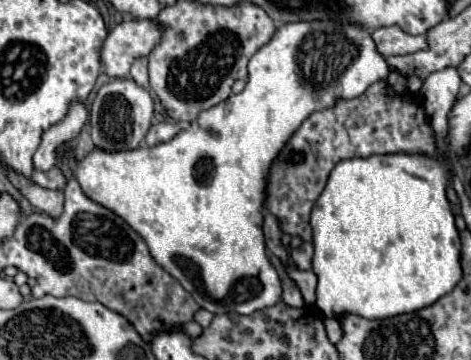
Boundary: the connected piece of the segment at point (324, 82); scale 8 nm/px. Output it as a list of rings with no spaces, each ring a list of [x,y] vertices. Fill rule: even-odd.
[[[313,21],[313,23],[291,23],[291,25],[281,25],[281,29],[275,31],[273,39],[261,47],[249,61],[249,79],[247,79],[247,87],[239,93],[239,95],[229,95],[225,101],[221,101],[219,105],[203,111],[189,129],[177,133],[171,141],[167,143],[159,143],[155,147],[139,147],[135,151],[119,151],[119,153],[103,153],[99,149],[93,149],[87,157],[79,159],[75,163],[75,173],[77,173],[77,181],[83,189],[83,193],[87,197],[91,197],[95,203],[111,209],[113,213],[117,213],[119,217],[123,217],[131,229],[135,229],[147,243],[151,257],[167,271],[171,273],[181,285],[183,289],[187,289],[191,293],[191,297],[197,301],[199,307],[215,313],[239,313],[239,315],[251,315],[255,309],[265,309],[275,305],[277,301],[281,301],[281,279],[275,271],[275,267],[271,265],[267,253],[265,253],[265,241],[263,241],[263,209],[265,209],[265,187],[267,187],[267,173],[271,163],[275,161],[275,157],[281,153],[283,145],[287,145],[287,141],[291,139],[291,135],[295,133],[295,129],[315,111],[325,111],[329,107],[333,107],[339,99],[351,99],[351,97],[359,97],[371,83],[381,81],[389,75],[391,69],[387,69],[387,63],[383,59],[383,55],[375,53],[375,43],[371,41],[371,35],[357,27],[357,25],[349,25],[343,27],[339,23],[333,21]]]

